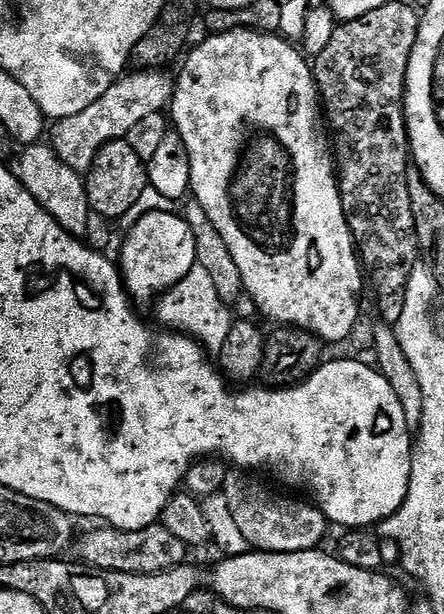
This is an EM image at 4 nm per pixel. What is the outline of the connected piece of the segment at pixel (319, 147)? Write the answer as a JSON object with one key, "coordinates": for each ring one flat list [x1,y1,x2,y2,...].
{"coordinates":[[232,30,220,34,212,33,207,37,209,39,202,40,189,55,187,52,183,56,184,68,180,71,180,77,178,75,175,78,170,104,171,126,175,134,182,137,186,153,190,153,191,194,196,194,196,203,204,210,203,218,212,223,214,229,218,229,218,233,222,233,222,241,226,241,226,249,230,249,230,257,234,257,238,273,242,273,247,298,250,297,256,302,257,309,266,318,273,319,273,324,300,327,328,345,340,343,352,330,357,330,356,322,360,319,359,295,366,291,366,275,362,270,362,260,356,250,356,244,352,242,352,231,348,228,342,209,334,151,322,122,322,100,316,89,313,68,309,60,297,48,296,52,292,48,295,46,279,34,265,34,258,30]]}

